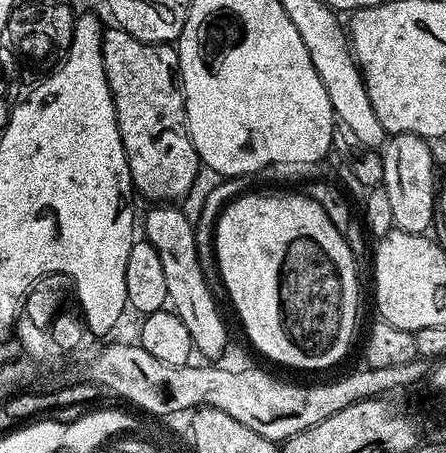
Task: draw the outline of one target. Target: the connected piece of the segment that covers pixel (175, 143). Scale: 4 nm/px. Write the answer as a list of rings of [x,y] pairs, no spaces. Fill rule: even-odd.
[[[121,28],[103,29],[102,55],[104,72],[108,76],[108,88],[118,117],[120,136],[128,160],[135,191],[154,204],[174,204],[194,186],[200,163],[198,153],[186,131],[186,101],[182,99],[182,87],[178,76],[178,51],[168,42],[145,42]]]

